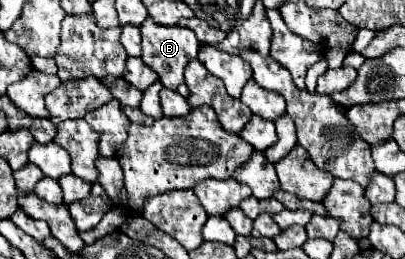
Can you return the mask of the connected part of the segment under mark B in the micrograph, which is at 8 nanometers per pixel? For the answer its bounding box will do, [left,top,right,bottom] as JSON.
[141,18,201,90]

